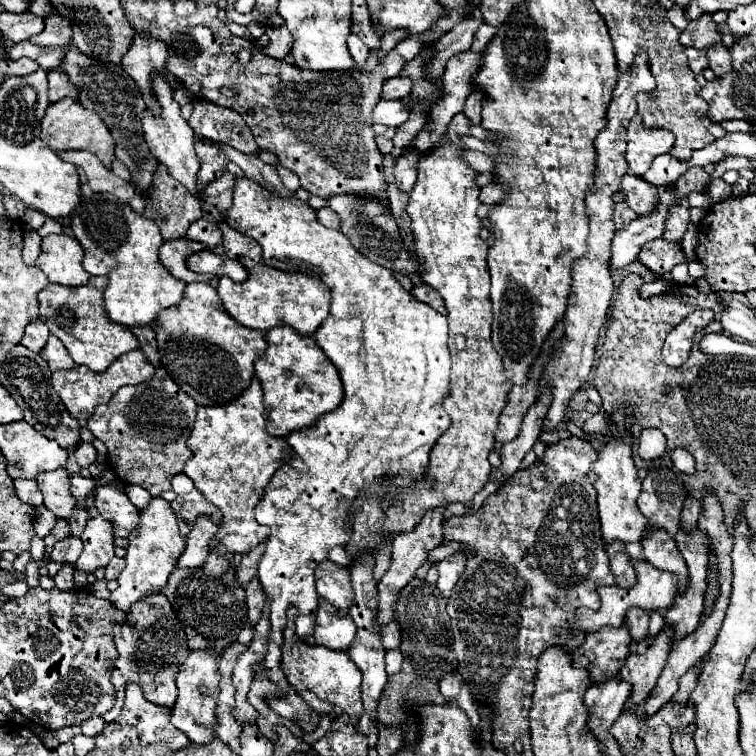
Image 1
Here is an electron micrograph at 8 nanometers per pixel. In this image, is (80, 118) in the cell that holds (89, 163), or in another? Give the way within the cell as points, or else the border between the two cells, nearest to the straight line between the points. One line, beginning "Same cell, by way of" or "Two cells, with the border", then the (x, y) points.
Two cells, with the border (58, 152), (79, 149), (91, 151), (91, 153), (94, 153), (103, 162), (103, 165), (105, 165), (107, 169), (111, 170)

